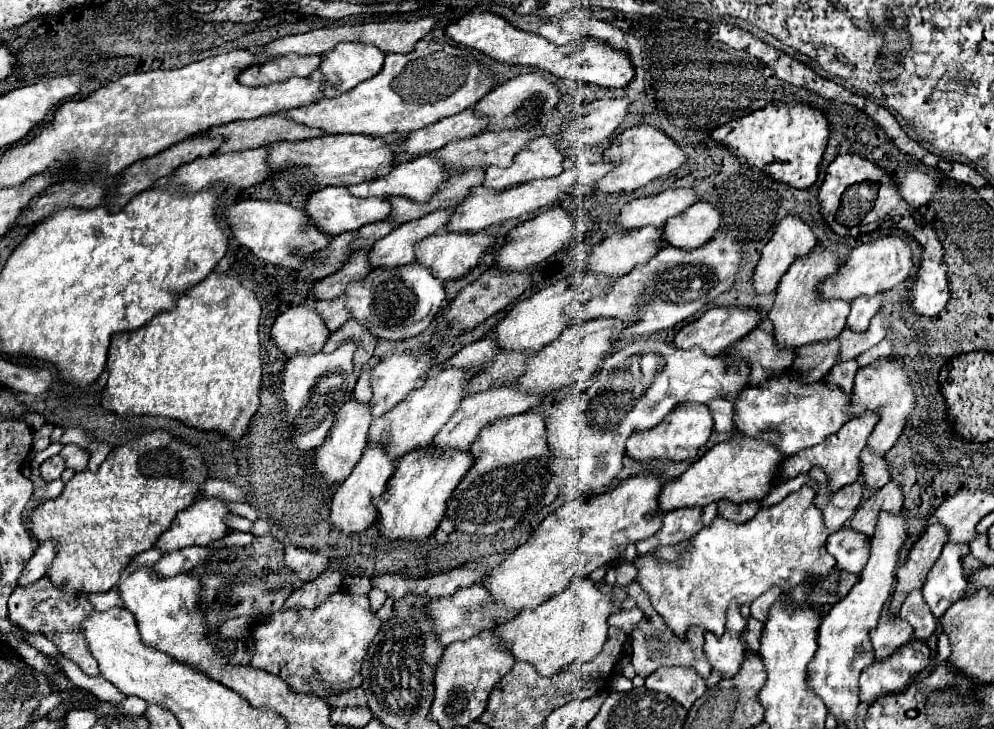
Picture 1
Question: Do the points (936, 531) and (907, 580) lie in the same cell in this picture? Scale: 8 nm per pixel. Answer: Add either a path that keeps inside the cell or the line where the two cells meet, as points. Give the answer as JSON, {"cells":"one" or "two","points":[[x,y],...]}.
{"cells":"one","points":[[909,579]]}

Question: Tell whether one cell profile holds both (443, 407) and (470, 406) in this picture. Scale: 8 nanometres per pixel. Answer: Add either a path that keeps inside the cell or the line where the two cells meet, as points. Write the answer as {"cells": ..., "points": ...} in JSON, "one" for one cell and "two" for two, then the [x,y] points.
{"cells":"two","points":[[431,447],[434,436],[448,422],[452,414],[456,413],[460,402],[469,395]]}

